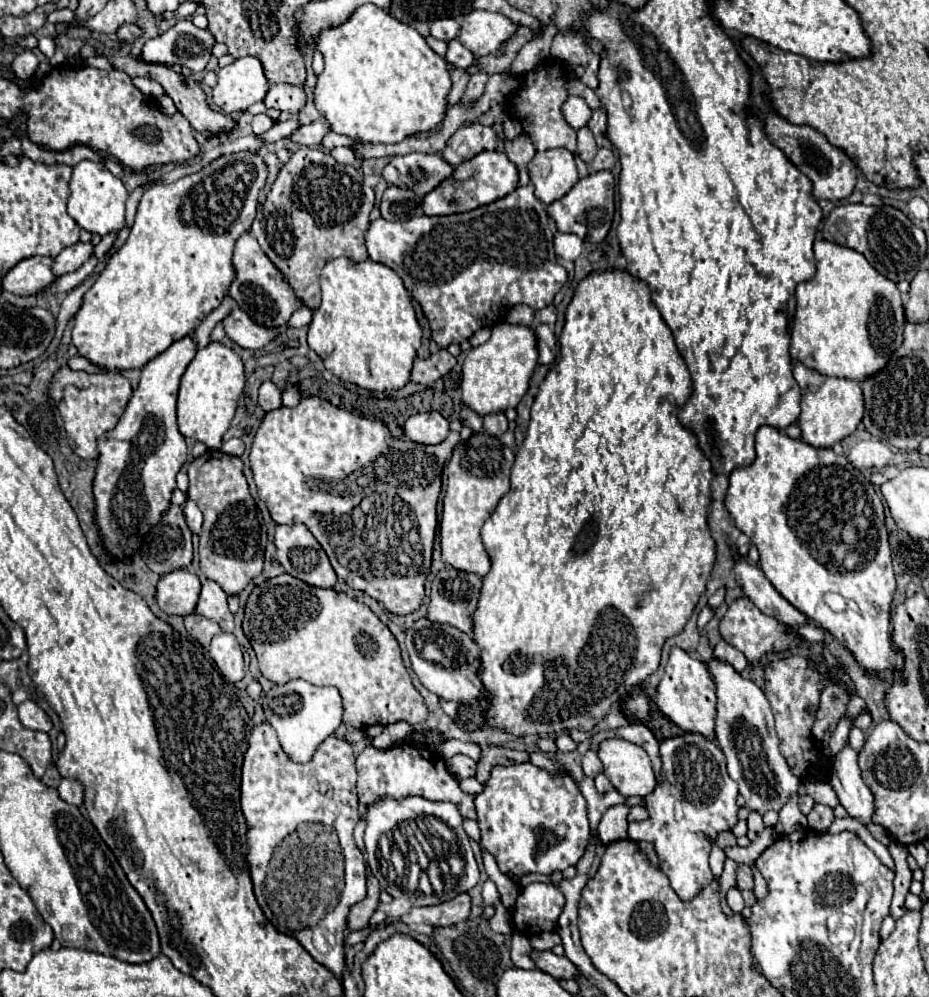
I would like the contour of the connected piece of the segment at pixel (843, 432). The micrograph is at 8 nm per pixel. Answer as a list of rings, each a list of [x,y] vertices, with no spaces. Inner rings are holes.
[[[795,362],[793,366],[793,376],[797,384],[801,386],[801,414],[799,414],[799,428],[801,436],[807,444],[817,446],[817,448],[831,448],[835,442],[843,440],[845,436],[853,434],[855,428],[862,422],[863,412],[863,392],[859,382],[847,380],[847,378],[829,378],[819,374],[817,370],[807,368],[801,362]]]

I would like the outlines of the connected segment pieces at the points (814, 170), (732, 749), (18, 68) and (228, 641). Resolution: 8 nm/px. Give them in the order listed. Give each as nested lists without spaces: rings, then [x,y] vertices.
[[[755,110],[755,112],[765,124],[765,134],[767,134],[769,142],[773,146],[777,146],[779,150],[783,150],[785,156],[789,158],[789,162],[793,166],[797,166],[811,180],[813,196],[817,200],[827,198],[827,200],[837,202],[837,200],[847,198],[853,192],[855,178],[857,178],[855,164],[851,162],[851,158],[843,150],[837,150],[835,146],[831,146],[829,140],[821,132],[817,132],[811,126],[791,124],[785,118],[781,118],[777,114],[771,114],[771,112],[759,112],[759,110]]]
[[[717,656],[707,662],[707,668],[717,686],[715,740],[725,754],[729,776],[737,780],[739,792],[747,800],[745,806],[749,810],[765,814],[767,810],[779,810],[793,792],[803,796],[809,782],[797,782],[785,758],[781,756],[773,712],[763,690],[753,680],[747,680],[739,672],[735,672],[729,662]]]
[[[23,50],[23,52],[19,52],[19,54],[15,56],[15,60],[13,60],[13,64],[11,64],[11,70],[13,70],[15,78],[27,80],[27,78],[33,76],[37,64],[39,64],[37,56],[35,56],[31,50]]]
[[[217,634],[211,642],[209,654],[215,662],[216,668],[227,682],[239,682],[245,674],[243,666],[243,652],[233,634]]]

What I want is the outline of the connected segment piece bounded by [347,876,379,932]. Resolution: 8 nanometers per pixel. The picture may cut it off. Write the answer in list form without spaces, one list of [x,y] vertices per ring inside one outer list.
[[[369,876],[367,878],[367,898],[351,908],[349,918],[347,918],[347,928],[351,932],[363,930],[369,924],[371,914],[377,910],[377,904],[379,904],[379,882],[375,876]]]

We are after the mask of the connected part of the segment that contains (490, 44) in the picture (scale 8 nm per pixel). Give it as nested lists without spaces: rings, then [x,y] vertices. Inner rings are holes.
[[[473,10],[463,18],[459,42],[475,56],[501,56],[503,44],[515,36],[519,24],[499,12]]]

